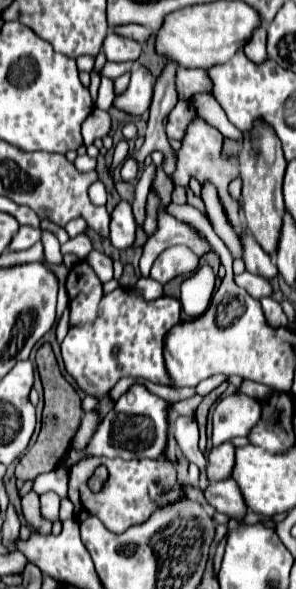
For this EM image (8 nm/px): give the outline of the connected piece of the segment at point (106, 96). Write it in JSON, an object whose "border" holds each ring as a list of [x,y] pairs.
{"border":[[[101,77],[101,87],[99,87],[99,99],[97,99],[97,107],[99,109],[109,109],[111,103],[115,99],[115,87],[113,87],[113,79],[109,77]]]}

